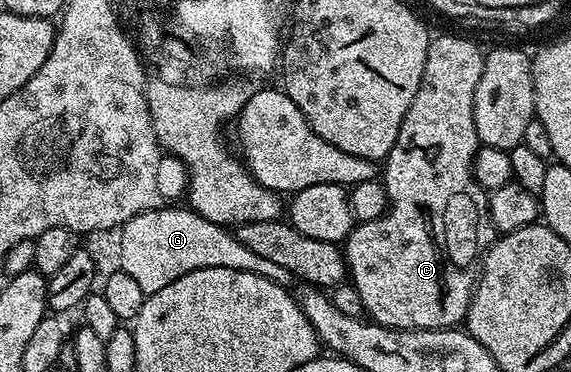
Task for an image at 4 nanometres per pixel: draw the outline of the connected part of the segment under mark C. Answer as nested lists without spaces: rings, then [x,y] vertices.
[[[445,33],[442,37],[434,36],[430,40],[427,63],[423,63],[423,79],[419,83],[419,91],[415,91],[415,99],[411,99],[411,107],[399,127],[395,147],[391,147],[389,156],[383,162],[383,184],[387,198],[385,214],[379,219],[354,224],[353,230],[343,242],[348,280],[353,289],[359,291],[362,310],[374,325],[382,325],[388,329],[451,329],[460,326],[467,315],[469,301],[473,297],[475,282],[479,276],[479,262],[495,240],[495,230],[489,214],[489,193],[473,178],[473,160],[479,148],[473,108],[475,107],[475,87],[479,87],[479,75],[483,75],[484,62],[483,49],[465,37]]]

